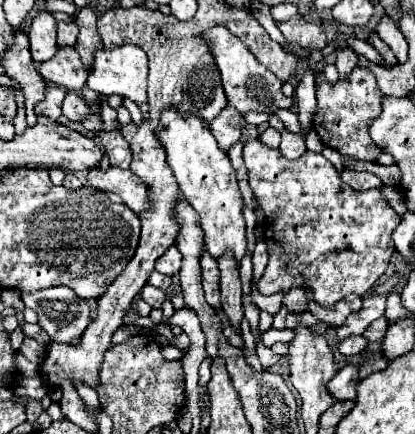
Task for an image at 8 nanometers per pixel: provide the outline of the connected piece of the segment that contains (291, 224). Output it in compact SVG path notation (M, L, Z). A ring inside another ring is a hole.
M259 139L247 141L243 147L243 161L249 171L249 185L265 213L263 237L269 251L269 263L261 281L257 283L261 295L273 295L277 291L289 291L291 287L313 289L315 299L321 305L333 305L349 293L363 295L385 273L389 259L395 253L391 233L399 225L399 215L389 207L379 189L355 191L341 183L337 169L321 155L305 151L297 161L285 159L279 149L265 147ZM277 265L287 271L277 271Z

